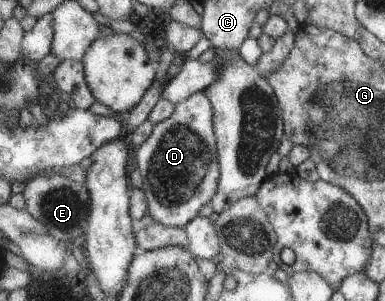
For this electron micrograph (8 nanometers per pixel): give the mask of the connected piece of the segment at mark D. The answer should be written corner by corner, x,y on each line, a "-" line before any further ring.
204,90
175,104
173,113
152,127
149,137
133,151
147,212
155,223
183,227
196,218
199,208
211,201
218,188
212,107

